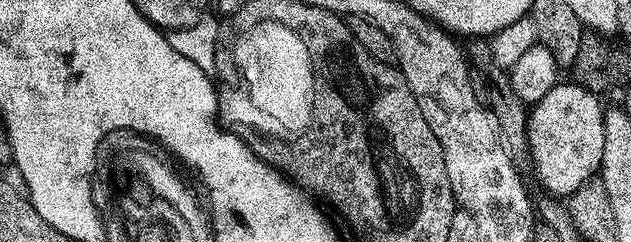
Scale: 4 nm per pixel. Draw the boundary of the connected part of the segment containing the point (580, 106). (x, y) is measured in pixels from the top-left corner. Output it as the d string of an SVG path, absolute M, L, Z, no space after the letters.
M560 82L541 98L530 109L527 117L527 148L531 151L531 160L535 163L535 176L543 183L544 193L555 198L572 196L587 180L592 179L603 167L605 154L605 122L603 121L604 105L599 105L600 97L578 82L566 84Z

